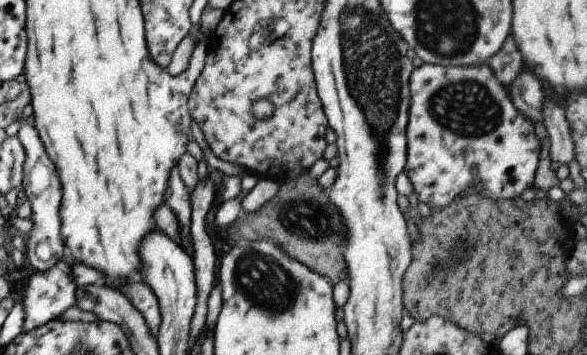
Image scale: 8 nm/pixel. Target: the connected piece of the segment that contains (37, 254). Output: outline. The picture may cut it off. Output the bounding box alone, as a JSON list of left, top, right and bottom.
[17,118,65,271]

